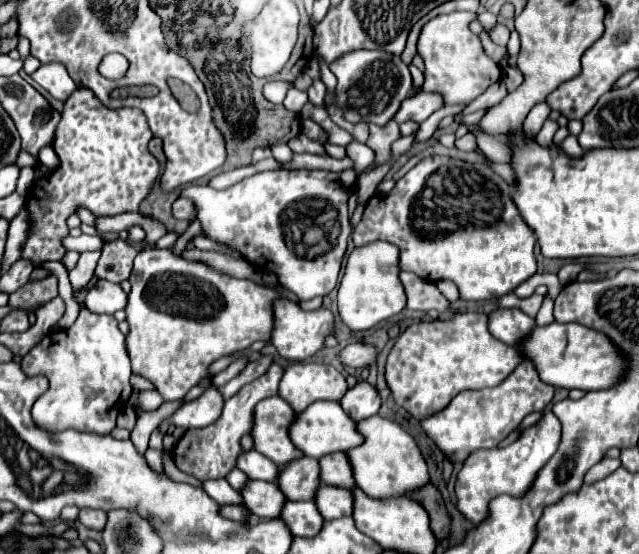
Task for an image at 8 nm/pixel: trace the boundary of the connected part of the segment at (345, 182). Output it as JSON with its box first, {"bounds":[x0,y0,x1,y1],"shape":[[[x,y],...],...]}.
{"bounds":[180,170,354,300],"shape":[[[288,170],[288,172],[258,172],[228,190],[214,190],[210,186],[188,186],[180,196],[192,198],[198,208],[198,220],[208,238],[224,242],[242,252],[254,266],[274,270],[278,282],[294,292],[298,300],[314,296],[328,296],[338,286],[338,274],[346,252],[348,236],[352,234],[348,218],[348,198],[354,194],[354,170]]]}

